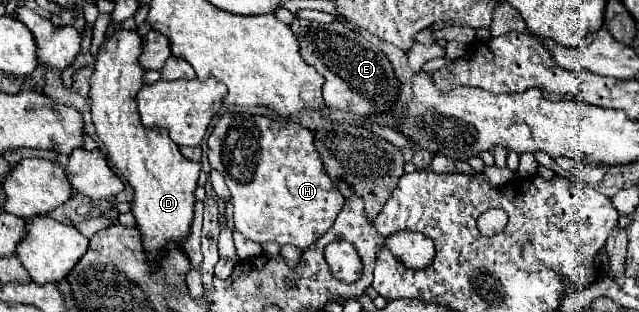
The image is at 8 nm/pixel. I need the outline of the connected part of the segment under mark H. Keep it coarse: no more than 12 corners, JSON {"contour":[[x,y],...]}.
{"contour":[[223,114],[209,164],[235,228],[309,248],[345,198],[313,132]]}

